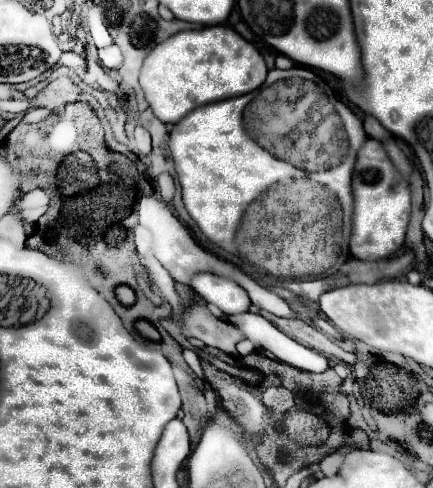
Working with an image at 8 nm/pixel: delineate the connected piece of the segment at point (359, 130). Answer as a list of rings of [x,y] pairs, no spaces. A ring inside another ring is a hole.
[[[336,103],[336,111],[338,111],[338,115],[342,117],[342,123],[344,123],[344,129],[346,129],[346,133],[348,133],[348,143],[350,143],[350,149],[354,149],[354,151],[358,151],[360,147],[362,147],[362,143],[364,143],[364,139],[368,139],[366,137],[366,133],[364,133],[364,127],[362,127],[362,121],[344,105],[344,103]]]

